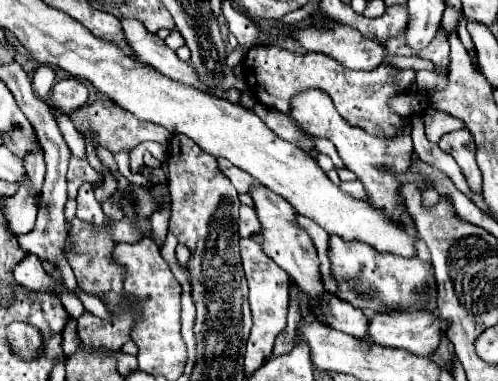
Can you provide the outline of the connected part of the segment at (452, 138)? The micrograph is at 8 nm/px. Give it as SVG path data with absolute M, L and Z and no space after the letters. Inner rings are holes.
M460 128L460 130L444 134L440 140L440 148L458 162L470 188L474 192L482 192L482 176L480 176L480 170L476 164L476 146L474 146L474 138L472 138L470 130Z

